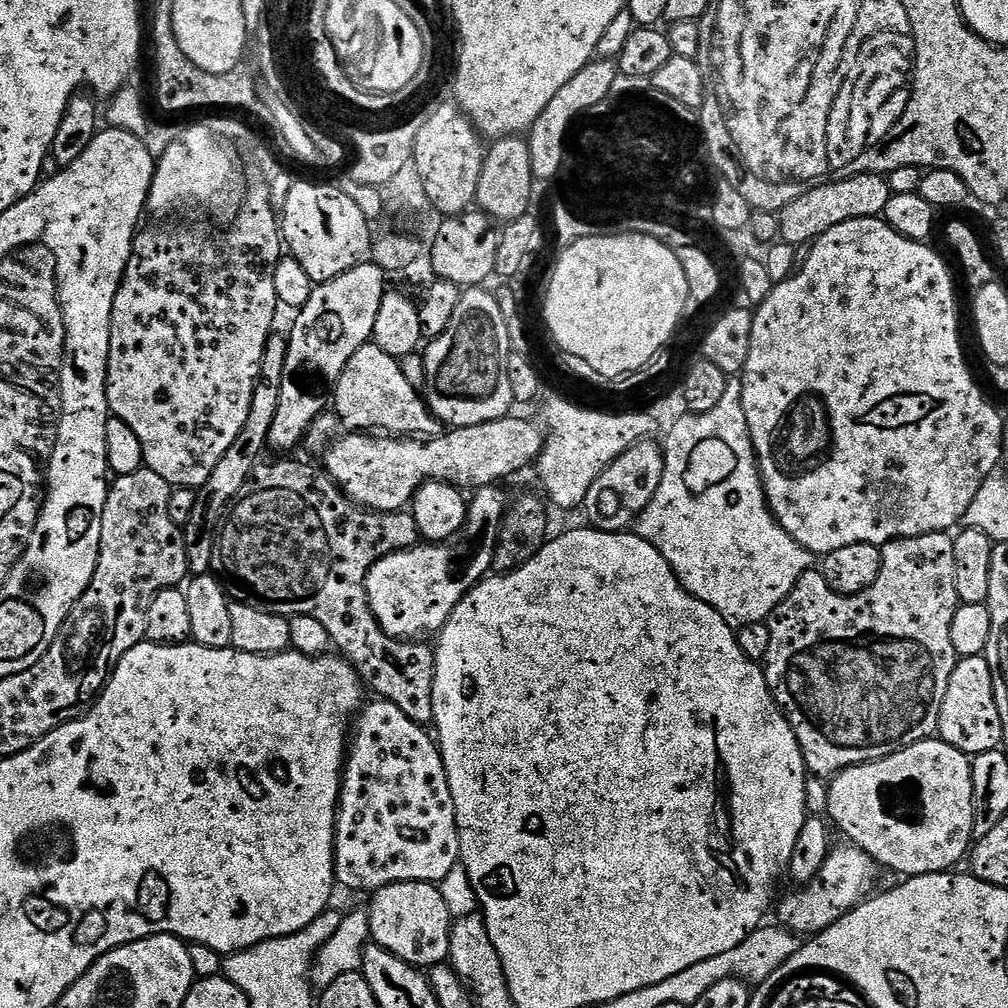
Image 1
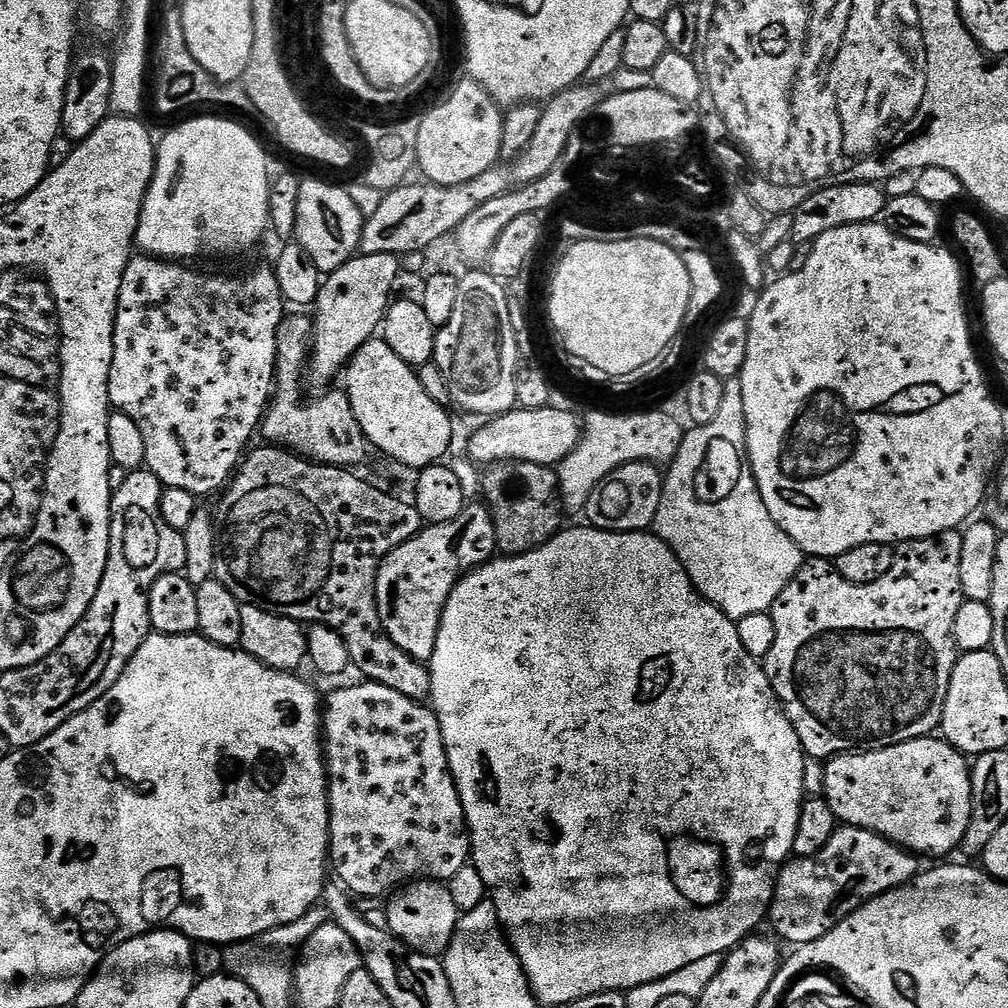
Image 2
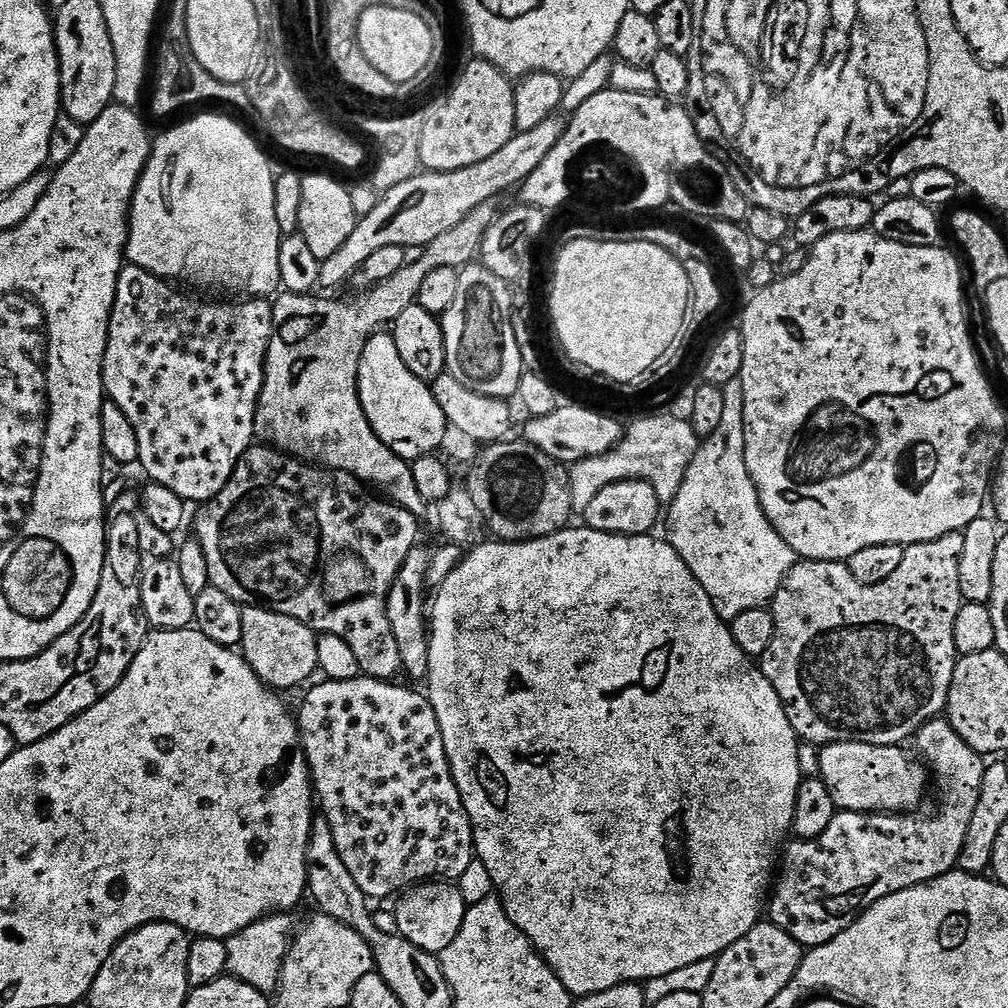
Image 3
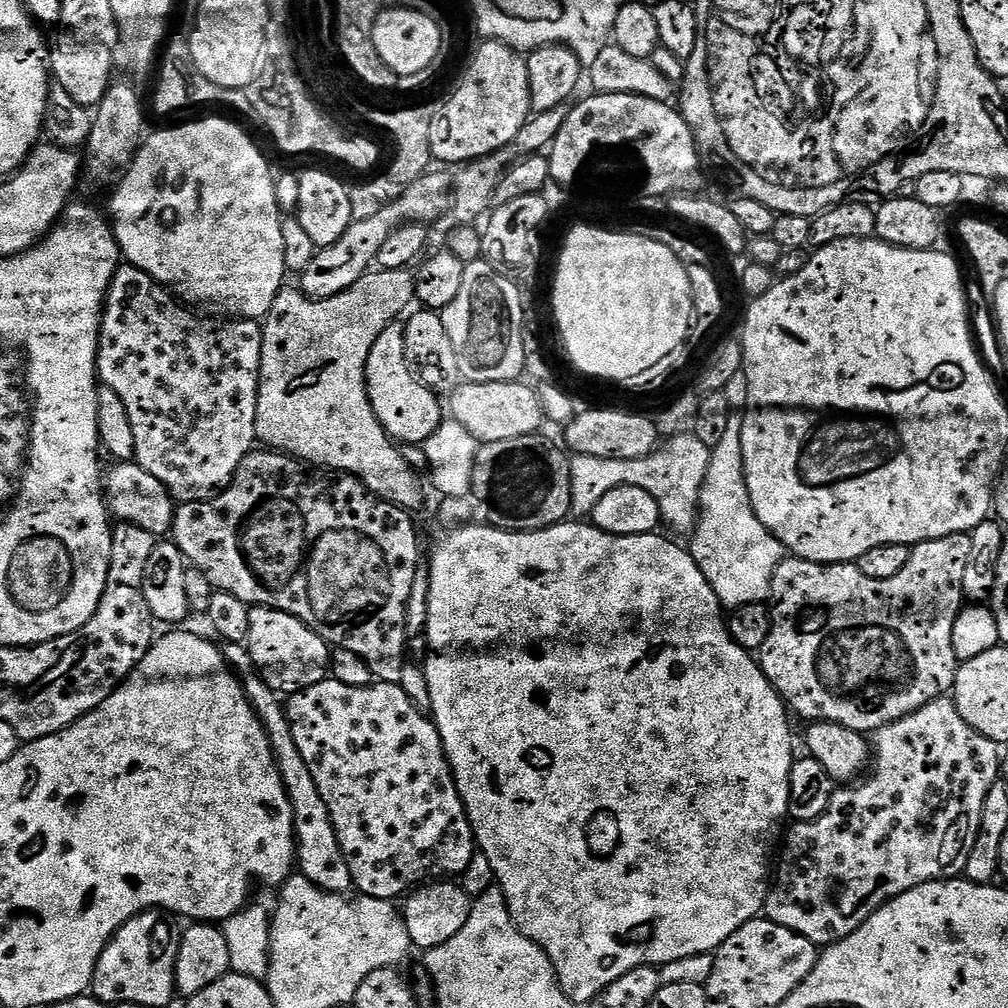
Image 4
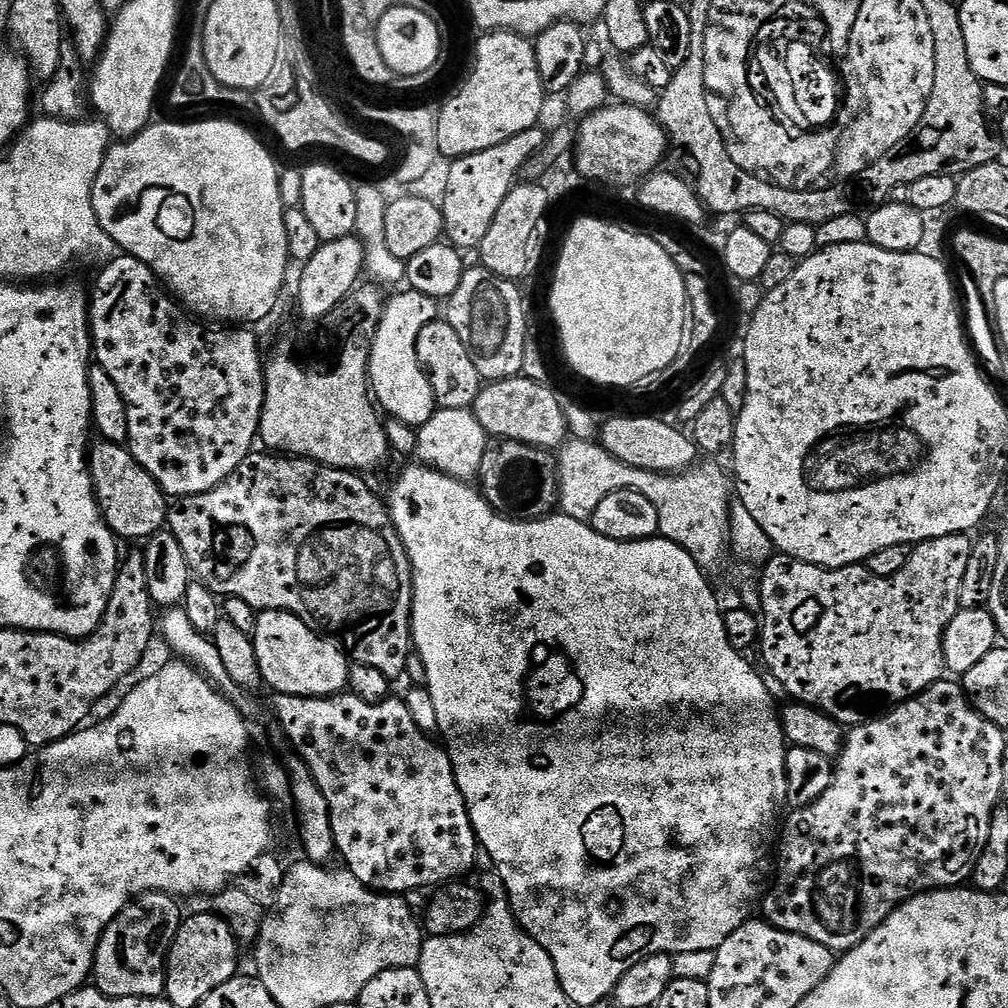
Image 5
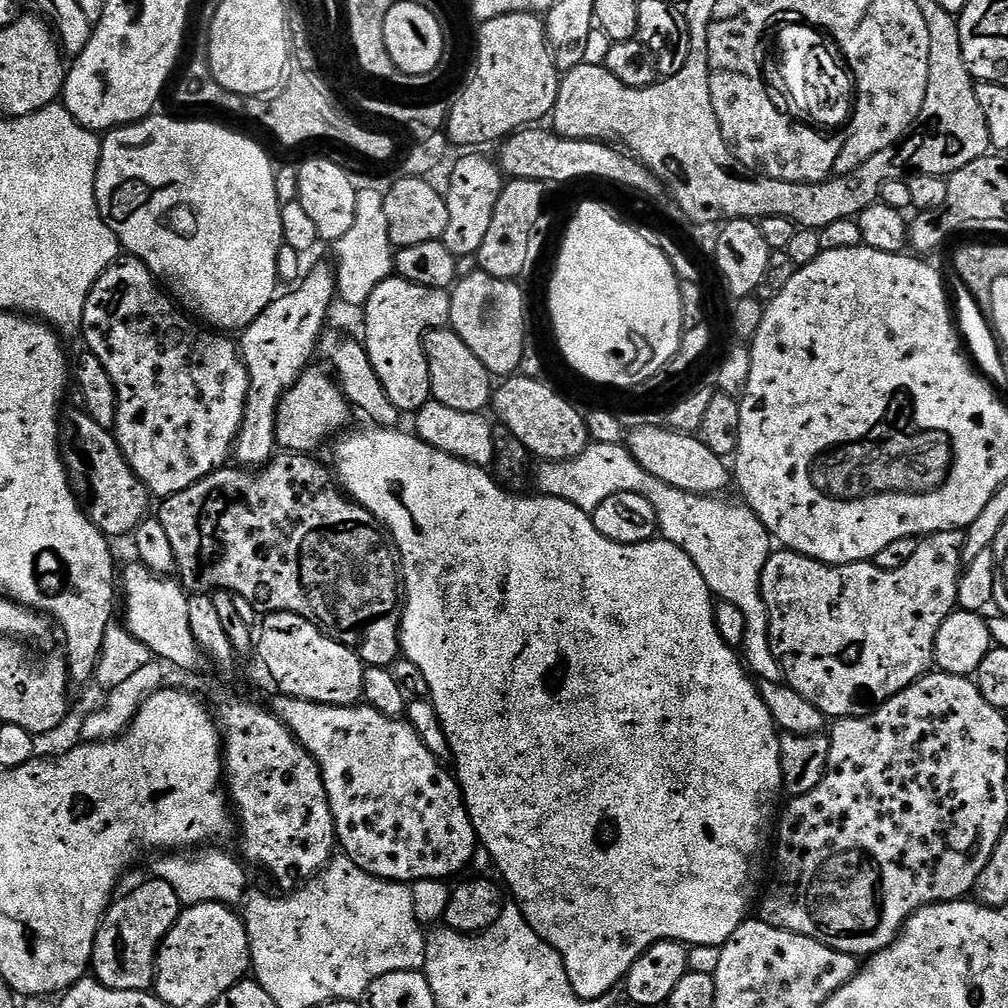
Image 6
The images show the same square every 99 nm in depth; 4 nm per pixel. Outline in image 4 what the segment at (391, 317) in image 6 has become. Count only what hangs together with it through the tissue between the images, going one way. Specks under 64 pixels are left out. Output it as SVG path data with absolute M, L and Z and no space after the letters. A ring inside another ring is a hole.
M403 323L386 326L378 342L374 342L374 350L370 350L370 358L366 362L366 386L370 394L370 406L374 406L378 422L382 422L389 436L401 445L423 446L430 434L438 430L442 419L441 397L428 389L408 365Z

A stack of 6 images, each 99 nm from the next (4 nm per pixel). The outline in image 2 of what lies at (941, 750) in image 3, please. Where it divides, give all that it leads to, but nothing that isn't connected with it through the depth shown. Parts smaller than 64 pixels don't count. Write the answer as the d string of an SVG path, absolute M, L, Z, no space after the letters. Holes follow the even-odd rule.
M837 827L830 842L826 842L818 854L789 859L780 869L767 919L772 920L772 928L781 941L789 940L792 946L809 944L834 930L838 922L854 914L854 910L866 902L886 894L891 888L911 884L922 871L919 863L921 861L907 848L870 830Z

